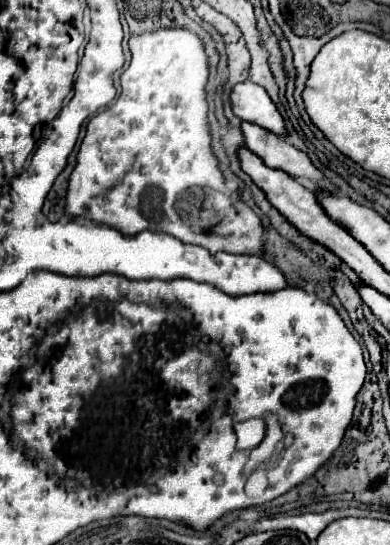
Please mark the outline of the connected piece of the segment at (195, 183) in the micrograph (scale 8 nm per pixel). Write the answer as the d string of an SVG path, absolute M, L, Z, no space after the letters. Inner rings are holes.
M161 28L137 36L133 34L129 38L129 48L133 58L129 68L121 74L121 96L109 110L99 112L87 124L85 138L77 152L77 164L69 178L65 212L75 218L117 228L125 236L135 236L141 230L155 230L175 236L185 244L203 246L211 252L223 250L231 254L261 256L265 252L265 228L261 218L235 192L231 194L227 190L219 160L211 148L205 90L209 82L209 58L203 40L187 28ZM217 196L229 198L231 214L221 214L223 206L219 208L215 204Z

